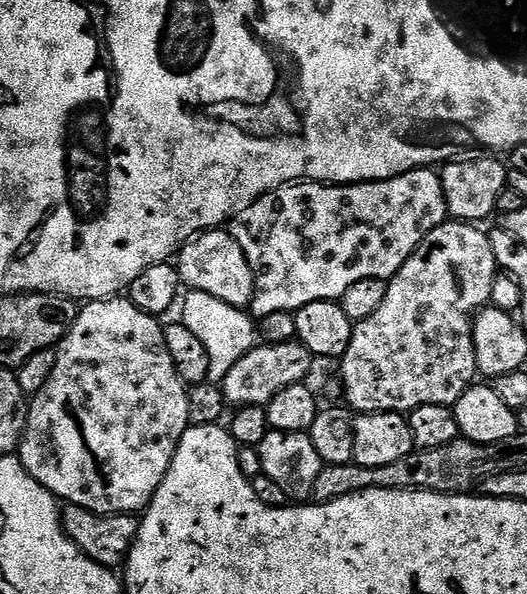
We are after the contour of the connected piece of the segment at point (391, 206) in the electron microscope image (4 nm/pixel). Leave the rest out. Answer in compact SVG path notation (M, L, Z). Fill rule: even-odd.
M432 168L413 169L410 173L400 173L397 177L389 177L385 181L362 181L359 185L330 185L328 183L290 183L276 189L273 193L263 195L255 203L251 203L244 211L238 213L231 221L231 232L233 238L243 247L247 255L247 263L255 271L253 278L253 299L251 302L251 313L254 318L260 319L267 315L275 315L275 311L287 311L296 313L297 310L307 307L307 303L316 301L335 301L340 302L343 291L347 287L352 287L359 283L359 279L379 279L388 282L389 278L394 277L411 259L411 255L423 243L423 239L435 227L439 227L449 217L449 208L443 195L440 176Z

